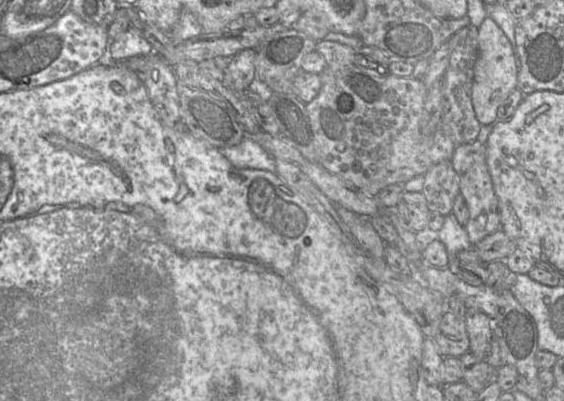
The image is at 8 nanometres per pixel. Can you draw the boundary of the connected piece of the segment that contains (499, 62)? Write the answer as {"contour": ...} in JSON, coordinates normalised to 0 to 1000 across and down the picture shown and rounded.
{"contour":[[[862,42],[848,70],[849,140],[842,160],[837,214],[837,259],[853,312],[876,312],[887,262],[917,219],[917,162],[904,102],[890,72],[869,42]]]}

